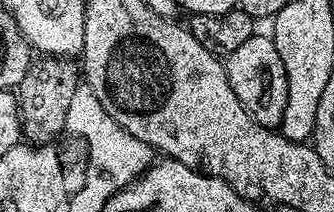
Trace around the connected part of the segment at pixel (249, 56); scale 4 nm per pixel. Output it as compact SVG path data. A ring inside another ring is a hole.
M256 32L237 52L226 55L225 65L229 84L233 92L237 92L237 100L263 126L279 128L283 126L287 100L287 81L285 80L285 64L281 64L281 56L277 56L274 37Z

